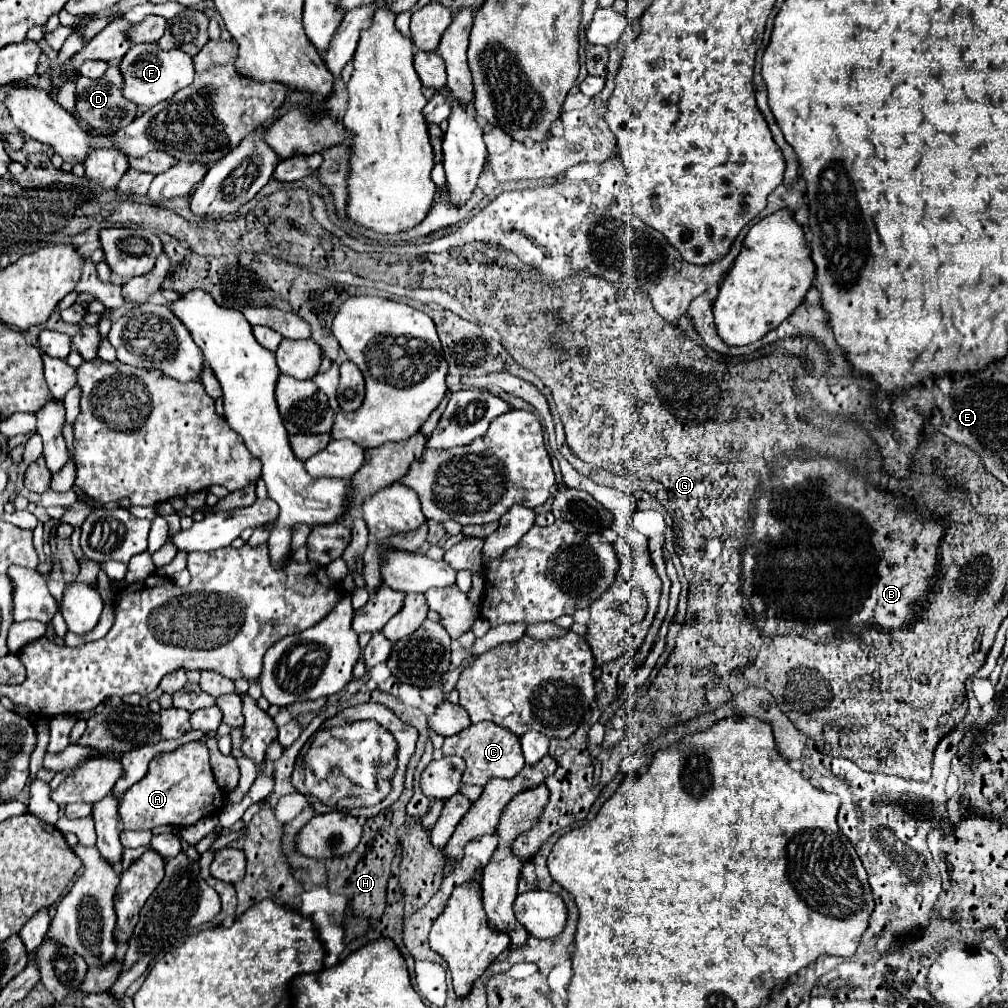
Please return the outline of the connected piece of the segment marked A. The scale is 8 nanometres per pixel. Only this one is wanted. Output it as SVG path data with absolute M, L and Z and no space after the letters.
M200 741L180 745L170 753L158 753L150 761L144 779L134 783L120 799L118 813L126 831L154 829L158 825L188 827L196 821L218 815L226 805L226 793L218 787L208 761L208 747Z

